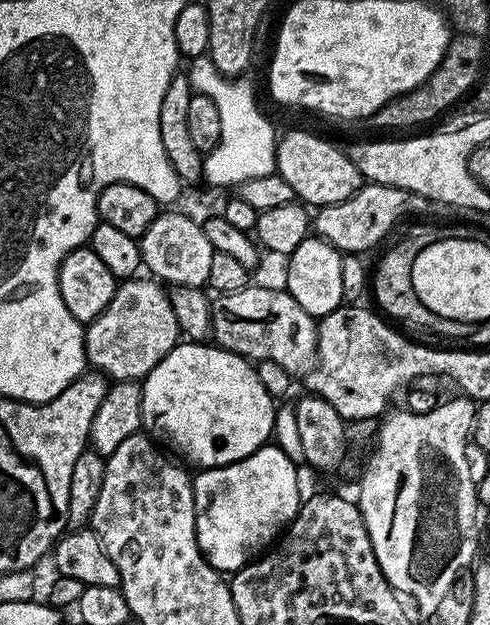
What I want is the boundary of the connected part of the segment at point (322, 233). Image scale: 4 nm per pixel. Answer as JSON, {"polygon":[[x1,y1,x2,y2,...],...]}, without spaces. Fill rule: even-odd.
{"polygon":[[365,183,350,198,337,204,326,204,314,216,314,232,319,239,333,244,342,254,365,254,392,232,392,227,407,216,424,216,434,208,433,201,422,194,385,184]]}

